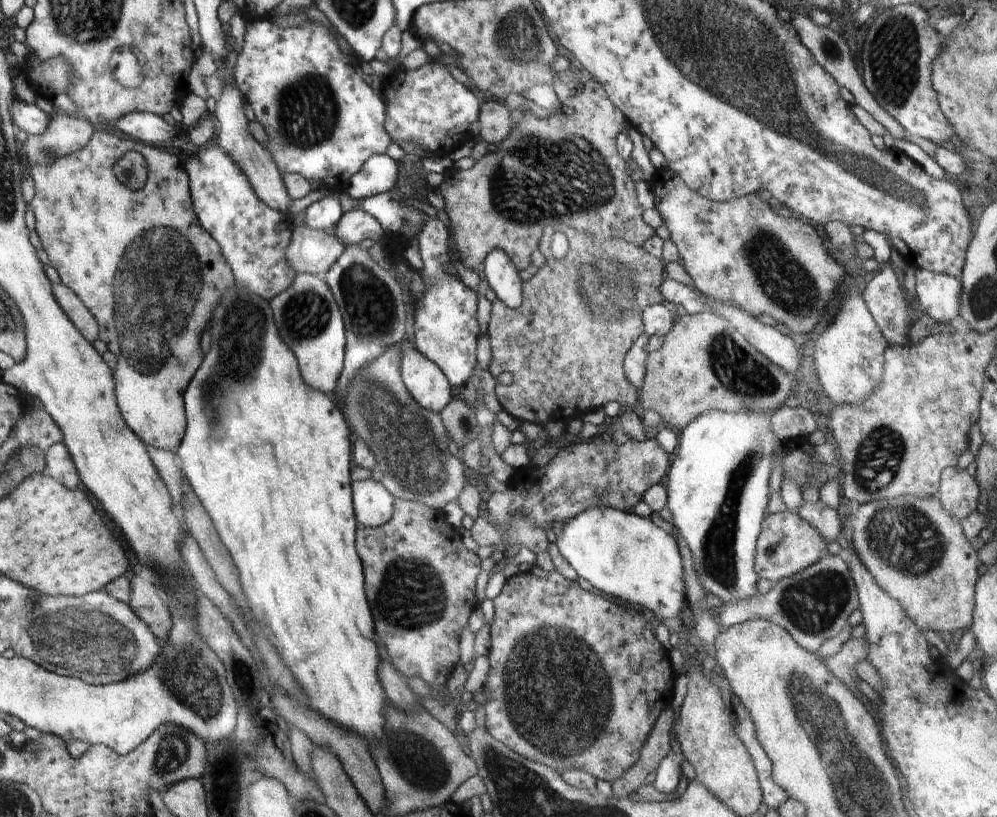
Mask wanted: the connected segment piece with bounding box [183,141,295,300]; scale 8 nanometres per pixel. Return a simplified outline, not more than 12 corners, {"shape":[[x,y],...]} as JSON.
{"shape":[[216,141],[188,155],[196,218],[235,281],[270,300],[295,278],[292,221]]}

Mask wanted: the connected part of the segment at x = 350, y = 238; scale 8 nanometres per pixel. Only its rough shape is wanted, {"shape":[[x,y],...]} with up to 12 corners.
{"shape":[[362,209],[345,212],[332,232],[344,248],[384,234]]}

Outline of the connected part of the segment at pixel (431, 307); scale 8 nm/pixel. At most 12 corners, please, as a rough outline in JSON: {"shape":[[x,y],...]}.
{"shape":[[449,232],[418,233],[414,344],[454,391],[478,368],[478,293],[446,270]]}

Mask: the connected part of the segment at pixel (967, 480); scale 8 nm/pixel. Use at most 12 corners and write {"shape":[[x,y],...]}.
{"shape":[[957,466],[942,471],[936,496],[962,522],[977,510],[975,476]]}

